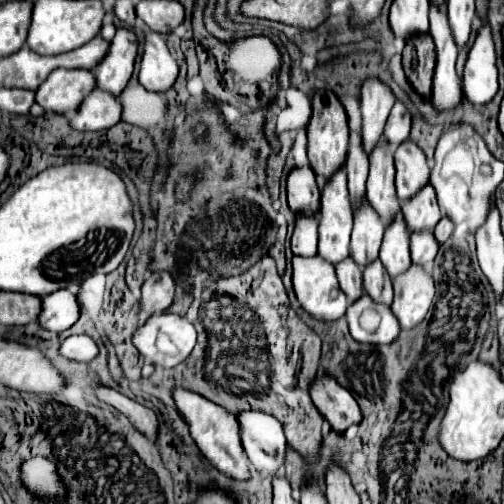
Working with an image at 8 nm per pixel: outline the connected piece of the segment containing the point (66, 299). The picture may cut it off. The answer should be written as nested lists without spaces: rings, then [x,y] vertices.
[[[70,290],[52,292],[50,296],[42,298],[42,314],[40,324],[52,332],[64,332],[80,318],[80,306],[76,294]]]

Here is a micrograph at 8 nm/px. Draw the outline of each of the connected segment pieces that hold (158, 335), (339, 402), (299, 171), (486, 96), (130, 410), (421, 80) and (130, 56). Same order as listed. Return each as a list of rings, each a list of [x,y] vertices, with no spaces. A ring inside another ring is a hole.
[[[160,312],[150,316],[142,326],[136,328],[132,336],[132,344],[140,350],[140,354],[146,358],[146,362],[152,362],[156,368],[174,368],[182,360],[188,358],[196,344],[196,328],[180,314],[172,312]]]
[[[324,374],[320,378],[314,378],[310,386],[310,396],[318,410],[322,412],[322,416],[326,416],[330,426],[338,432],[344,432],[348,426],[362,420],[354,396],[346,388],[342,388],[334,380],[334,376]]]
[[[298,166],[288,174],[288,204],[294,212],[318,212],[320,208],[320,190],[316,184],[314,170]]]
[[[482,22],[482,26],[478,28],[476,40],[468,50],[462,90],[472,104],[486,104],[498,92],[496,50],[494,50],[490,24],[486,22]]]
[[[98,388],[98,396],[100,396],[102,402],[124,412],[130,418],[130,422],[134,426],[138,426],[138,432],[142,432],[148,440],[156,442],[158,418],[156,418],[156,412],[152,408],[146,408],[146,406],[134,402],[128,396],[124,396],[124,394],[120,394],[118,390],[112,390],[112,388]]]
[[[428,32],[410,36],[404,46],[404,72],[410,84],[422,96],[430,96],[434,64],[436,64],[436,56],[434,56],[432,36]]]
[[[118,28],[110,52],[106,54],[106,58],[98,64],[98,68],[94,70],[96,74],[96,84],[102,90],[108,90],[110,94],[118,96],[134,70],[134,60],[138,54],[138,38],[132,30],[126,28]]]

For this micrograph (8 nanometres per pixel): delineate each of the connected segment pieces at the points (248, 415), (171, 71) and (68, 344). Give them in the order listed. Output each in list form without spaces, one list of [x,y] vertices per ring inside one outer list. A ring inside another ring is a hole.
[[[238,412],[242,446],[258,472],[266,476],[276,476],[284,466],[286,438],[278,418],[266,412]]]
[[[144,36],[144,42],[146,50],[142,56],[140,84],[150,92],[166,92],[178,78],[178,64],[162,36]]]
[[[70,336],[66,340],[62,340],[60,352],[70,358],[70,360],[78,360],[78,362],[92,362],[98,356],[98,344],[90,338],[90,336]]]

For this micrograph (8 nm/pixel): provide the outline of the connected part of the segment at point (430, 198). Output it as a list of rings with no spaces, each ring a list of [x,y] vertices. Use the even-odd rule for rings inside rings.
[[[426,184],[426,188],[422,188],[422,192],[416,192],[416,196],[412,196],[412,200],[408,200],[406,204],[400,204],[400,208],[402,208],[404,220],[412,232],[432,230],[438,224],[438,220],[442,218],[432,184]]]

